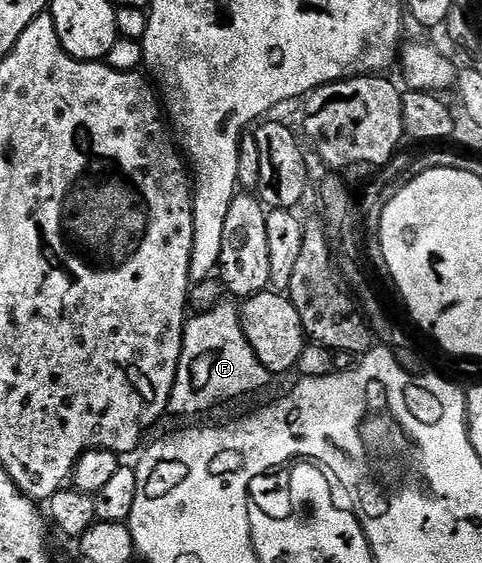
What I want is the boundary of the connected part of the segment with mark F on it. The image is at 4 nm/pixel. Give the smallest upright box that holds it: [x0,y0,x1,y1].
[168,305,271,412]

